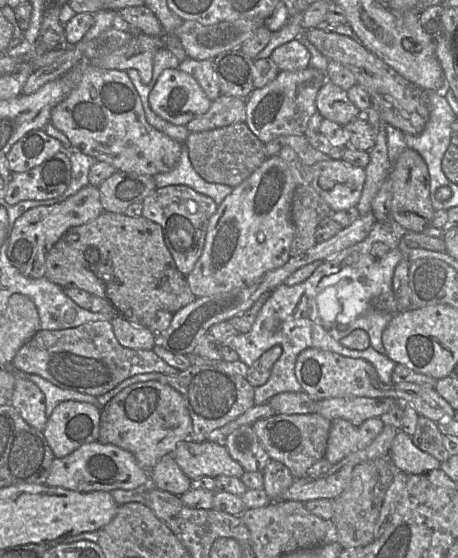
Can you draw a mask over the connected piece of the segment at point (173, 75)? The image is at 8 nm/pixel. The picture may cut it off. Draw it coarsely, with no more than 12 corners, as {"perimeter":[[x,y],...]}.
{"perimeter":[[165,69],[149,94],[164,120],[186,126],[212,101],[193,76]]}

